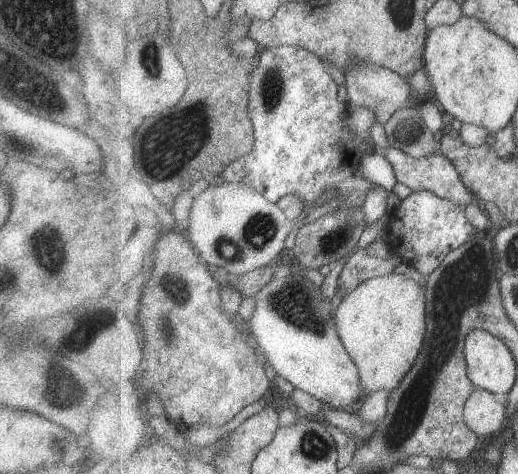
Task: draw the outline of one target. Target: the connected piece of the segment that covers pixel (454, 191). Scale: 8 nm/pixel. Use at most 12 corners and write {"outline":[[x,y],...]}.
{"outline":[[392,146],[379,152],[397,181],[466,207],[478,200],[443,153],[415,158]]}

